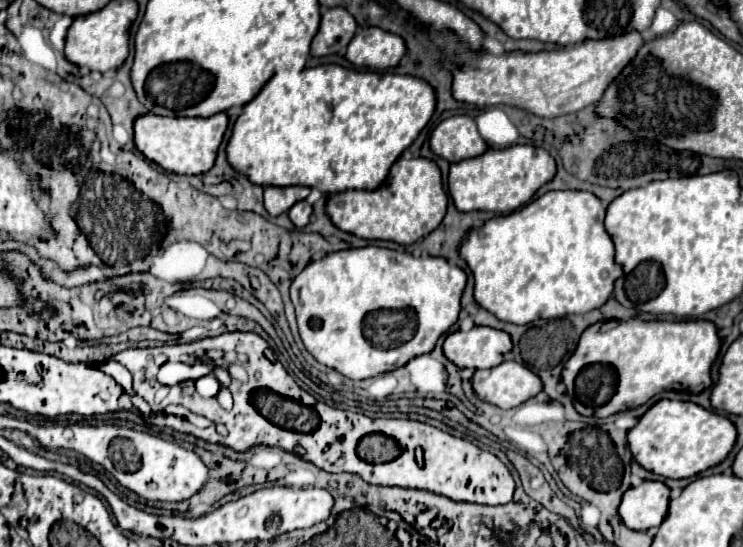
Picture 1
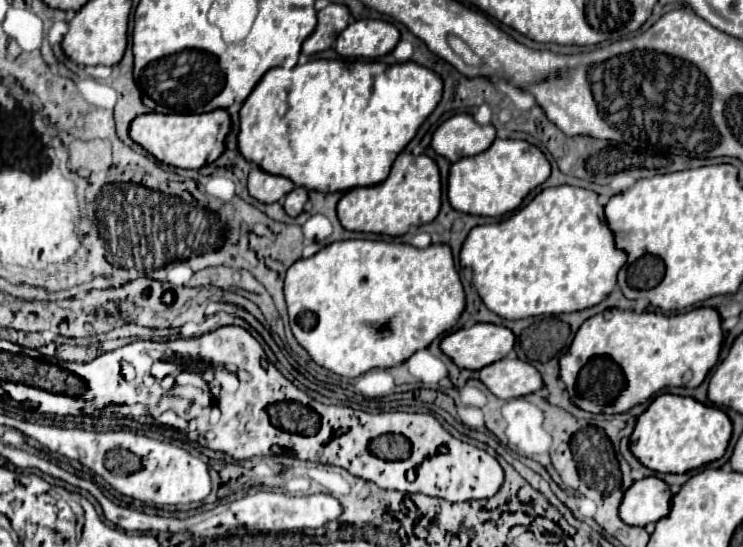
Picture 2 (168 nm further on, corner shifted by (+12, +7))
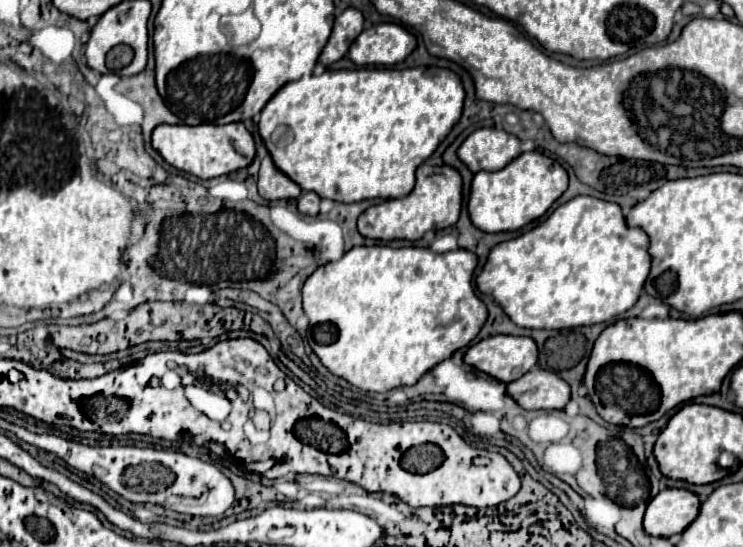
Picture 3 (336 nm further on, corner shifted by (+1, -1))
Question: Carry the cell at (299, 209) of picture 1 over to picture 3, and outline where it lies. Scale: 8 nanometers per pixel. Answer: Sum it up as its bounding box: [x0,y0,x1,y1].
[297,193,321,217]

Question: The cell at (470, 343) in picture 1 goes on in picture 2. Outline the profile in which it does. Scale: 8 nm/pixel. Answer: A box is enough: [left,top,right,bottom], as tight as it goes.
[440,323,516,371]

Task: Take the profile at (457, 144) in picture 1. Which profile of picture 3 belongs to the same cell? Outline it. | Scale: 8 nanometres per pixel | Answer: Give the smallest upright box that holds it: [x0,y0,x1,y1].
[457,127,521,171]

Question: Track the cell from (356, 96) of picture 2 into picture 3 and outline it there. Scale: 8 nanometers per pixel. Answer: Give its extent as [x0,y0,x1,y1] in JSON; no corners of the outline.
[259,67,465,203]

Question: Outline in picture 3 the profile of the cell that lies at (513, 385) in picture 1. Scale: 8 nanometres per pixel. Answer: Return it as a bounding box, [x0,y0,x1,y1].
[507,365,569,409]

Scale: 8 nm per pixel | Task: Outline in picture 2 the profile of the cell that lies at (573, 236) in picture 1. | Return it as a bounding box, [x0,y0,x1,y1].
[460,185,626,319]

